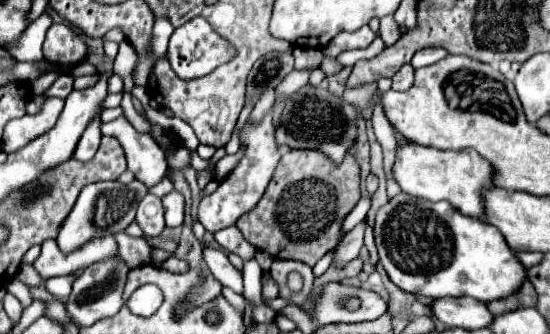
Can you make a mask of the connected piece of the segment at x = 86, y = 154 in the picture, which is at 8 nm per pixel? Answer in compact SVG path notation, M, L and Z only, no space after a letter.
M95 115L95 121L91 121L87 125L87 129L85 129L85 133L83 133L83 137L81 137L75 153L73 153L75 159L89 161L97 153L99 143L101 143L101 129L99 129L99 125L101 125L99 123L99 115Z

